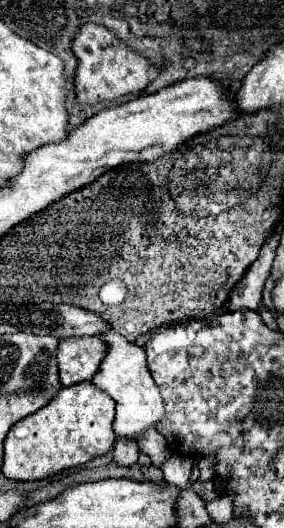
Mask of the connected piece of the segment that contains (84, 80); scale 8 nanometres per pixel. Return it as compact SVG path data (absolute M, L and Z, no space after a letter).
M94 22L82 24L82 28L76 32L72 40L72 52L78 60L76 74L74 74L78 104L110 102L126 94L138 94L160 74L158 66L150 64L150 60L146 60L142 54L126 46L114 32Z

